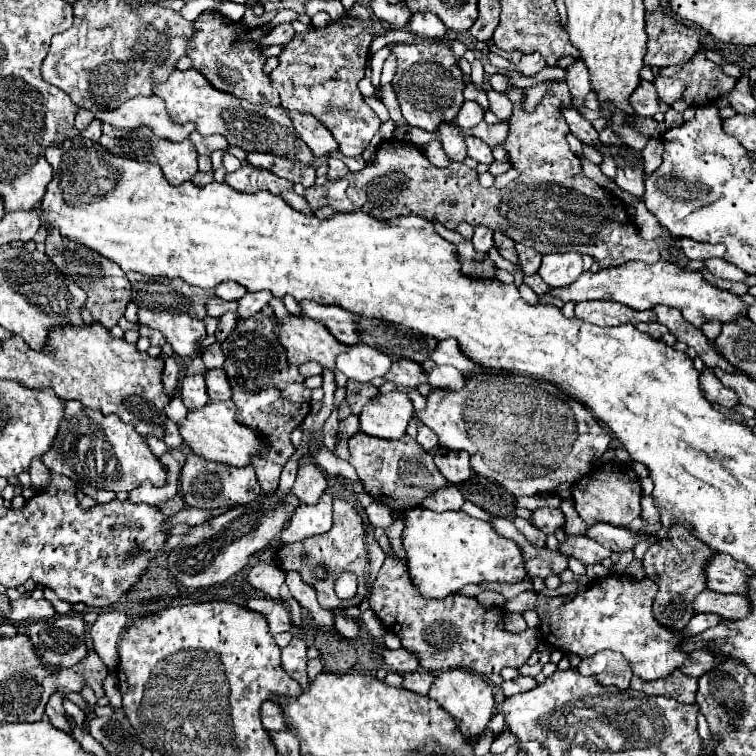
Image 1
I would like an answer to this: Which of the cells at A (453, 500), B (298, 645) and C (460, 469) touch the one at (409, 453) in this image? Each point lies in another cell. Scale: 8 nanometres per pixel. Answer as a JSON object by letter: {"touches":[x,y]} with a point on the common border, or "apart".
{"A":{"touches":[434,493]},"B":"apart","C":{"touches":[440,470]}}

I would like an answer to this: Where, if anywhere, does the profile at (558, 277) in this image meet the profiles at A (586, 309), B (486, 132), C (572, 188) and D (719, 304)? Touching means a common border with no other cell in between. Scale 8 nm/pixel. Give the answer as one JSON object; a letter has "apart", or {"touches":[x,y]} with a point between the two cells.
{"A":"apart","B":"apart","C":{"touches":[563,252]},"D":{"touches":[568,284]}}

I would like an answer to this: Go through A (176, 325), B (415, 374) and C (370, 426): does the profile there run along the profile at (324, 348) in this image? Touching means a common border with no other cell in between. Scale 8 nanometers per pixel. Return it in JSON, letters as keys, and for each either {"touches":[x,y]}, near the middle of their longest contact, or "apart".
{"A":"apart","B":"apart","C":"apart"}

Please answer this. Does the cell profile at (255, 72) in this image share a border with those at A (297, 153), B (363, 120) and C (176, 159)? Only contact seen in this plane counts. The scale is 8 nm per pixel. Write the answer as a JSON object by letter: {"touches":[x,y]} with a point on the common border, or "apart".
{"A":{"touches":[229,93]},"B":{"touches":[275,90]},"C":"apart"}

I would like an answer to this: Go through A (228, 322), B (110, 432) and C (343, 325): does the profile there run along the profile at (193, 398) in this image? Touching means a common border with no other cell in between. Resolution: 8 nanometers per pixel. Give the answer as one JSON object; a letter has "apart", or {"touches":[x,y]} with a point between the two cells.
{"A":"apart","B":"apart","C":"apart"}

